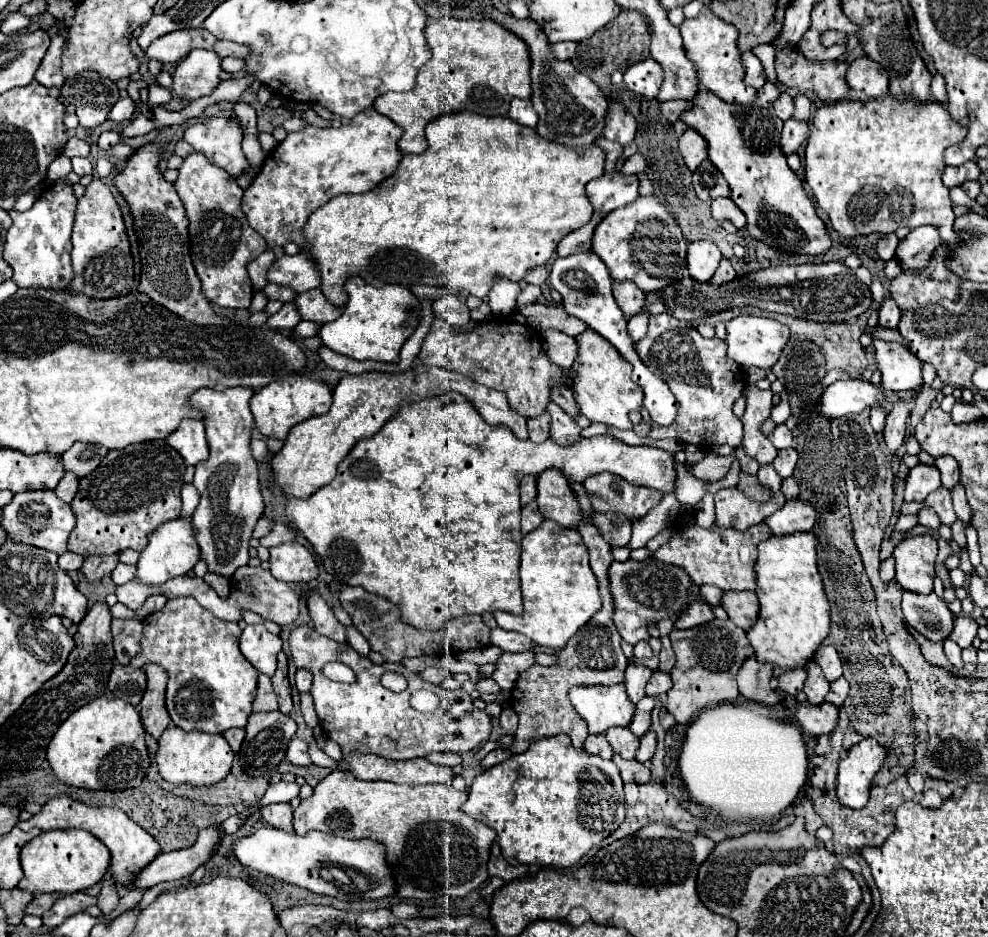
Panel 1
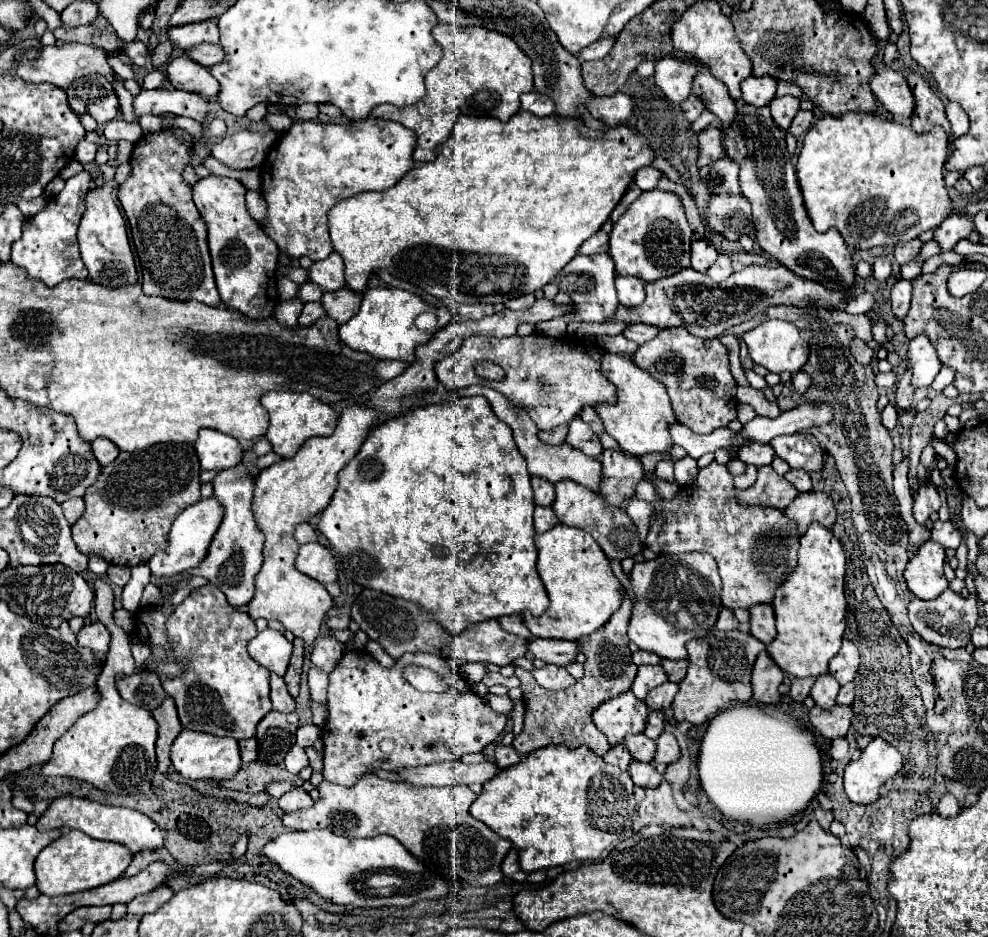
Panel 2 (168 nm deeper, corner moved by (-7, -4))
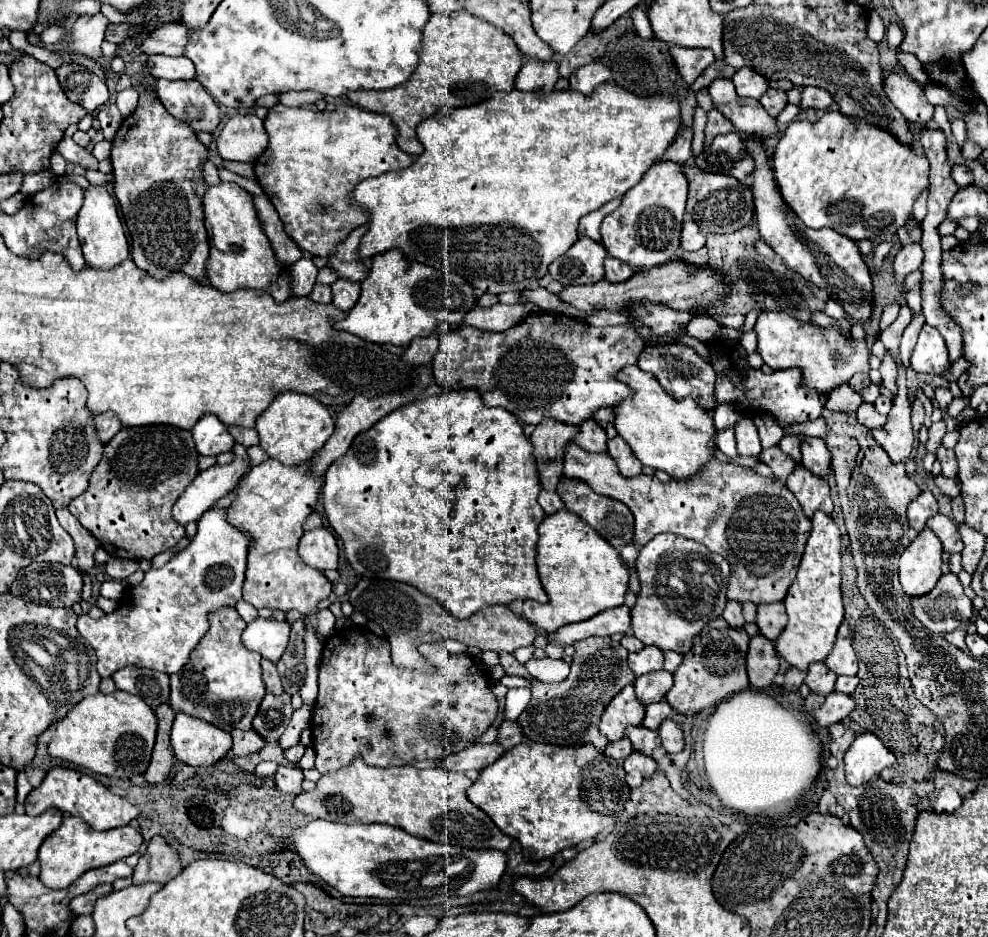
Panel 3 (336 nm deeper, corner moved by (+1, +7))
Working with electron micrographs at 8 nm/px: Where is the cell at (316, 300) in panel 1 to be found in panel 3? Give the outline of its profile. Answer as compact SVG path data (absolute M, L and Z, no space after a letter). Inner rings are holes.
M338 279L338 281L332 285L332 295L334 295L334 301L332 301L332 303L334 303L338 309L348 311L348 309L352 309L352 305L356 305L356 301L358 301L360 283Z

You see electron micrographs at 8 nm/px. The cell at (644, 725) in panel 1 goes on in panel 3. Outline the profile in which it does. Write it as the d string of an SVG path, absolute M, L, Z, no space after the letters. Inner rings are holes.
M660 701L660 703L652 703L646 707L646 717L644 717L644 727L656 731L660 727L660 723L664 719L668 719L672 715L672 707L666 703L666 701Z

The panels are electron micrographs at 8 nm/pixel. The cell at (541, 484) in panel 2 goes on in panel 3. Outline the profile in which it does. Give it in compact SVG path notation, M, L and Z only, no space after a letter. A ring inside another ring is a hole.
M544 419L536 425L530 441L534 445L534 455L538 461L540 483L544 489L554 491L558 481L564 477L564 449L566 443L574 439L578 427L564 425L554 419Z

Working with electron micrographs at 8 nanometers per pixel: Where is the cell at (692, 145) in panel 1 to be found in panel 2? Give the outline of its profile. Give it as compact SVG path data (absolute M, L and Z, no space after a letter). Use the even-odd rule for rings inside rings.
M708 126L698 134L698 168L712 164L714 160L722 158L722 142L720 142L720 130L714 126Z

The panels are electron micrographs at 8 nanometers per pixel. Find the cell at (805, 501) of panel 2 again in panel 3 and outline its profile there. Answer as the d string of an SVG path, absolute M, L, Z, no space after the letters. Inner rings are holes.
M798 465L786 481L788 489L796 495L800 505L804 507L804 513L812 517L814 511L822 509L824 513L832 513L832 499L830 499L830 487L824 479L812 475L808 469Z

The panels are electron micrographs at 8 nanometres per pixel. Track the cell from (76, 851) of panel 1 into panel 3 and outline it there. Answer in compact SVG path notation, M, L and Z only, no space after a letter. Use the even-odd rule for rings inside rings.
M66 815L60 829L56 829L52 835L48 835L38 851L38 861L42 865L40 881L50 889L66 889L82 873L96 869L96 867L110 865L118 859L124 859L124 857L136 853L142 843L144 843L144 837L134 825L114 827L108 831L94 831L82 819Z

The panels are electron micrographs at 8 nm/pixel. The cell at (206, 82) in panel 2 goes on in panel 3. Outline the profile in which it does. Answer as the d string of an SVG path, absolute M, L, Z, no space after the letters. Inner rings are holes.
M150 55L148 67L156 79L194 79L196 71L188 57L166 57Z

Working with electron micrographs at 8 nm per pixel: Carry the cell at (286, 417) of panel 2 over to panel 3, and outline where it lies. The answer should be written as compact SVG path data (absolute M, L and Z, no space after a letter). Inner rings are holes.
M280 393L276 401L258 417L256 431L260 435L260 447L284 465L298 465L310 461L328 441L334 431L330 411L314 397L300 393Z

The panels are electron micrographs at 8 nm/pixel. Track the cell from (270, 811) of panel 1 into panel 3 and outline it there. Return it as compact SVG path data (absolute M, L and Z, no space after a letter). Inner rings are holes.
M298 765L278 767L278 771L276 771L274 777L276 777L276 785L278 785L280 791L284 791L284 793L296 793L296 795L302 791L300 783L302 783L304 775L302 775L302 769Z

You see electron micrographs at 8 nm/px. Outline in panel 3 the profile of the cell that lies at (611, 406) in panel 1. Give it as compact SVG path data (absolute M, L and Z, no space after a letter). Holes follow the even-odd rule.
M636 365L624 367L618 373L618 379L624 381L632 391L634 397L622 401L614 407L616 411L616 429L618 435L632 447L634 455L654 469L666 471L672 479L692 479L700 473L700 469L714 457L716 451L716 427L712 413L700 409L696 401L684 399L676 401L668 397L660 383L650 373L644 373Z

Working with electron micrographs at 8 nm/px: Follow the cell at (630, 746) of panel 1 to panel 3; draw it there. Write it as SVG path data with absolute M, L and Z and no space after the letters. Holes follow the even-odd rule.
M642 725L628 727L626 737L632 741L634 751L640 751L640 753L646 753L646 755L652 755L652 751L662 745L658 733L656 731L650 731L650 729L644 729Z

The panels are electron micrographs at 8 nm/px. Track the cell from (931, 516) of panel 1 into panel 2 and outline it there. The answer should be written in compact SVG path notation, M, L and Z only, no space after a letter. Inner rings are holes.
M936 520L932 524L932 540L940 542L944 548L958 548L960 544L960 532L954 528L954 524L950 520L942 522L942 520Z

